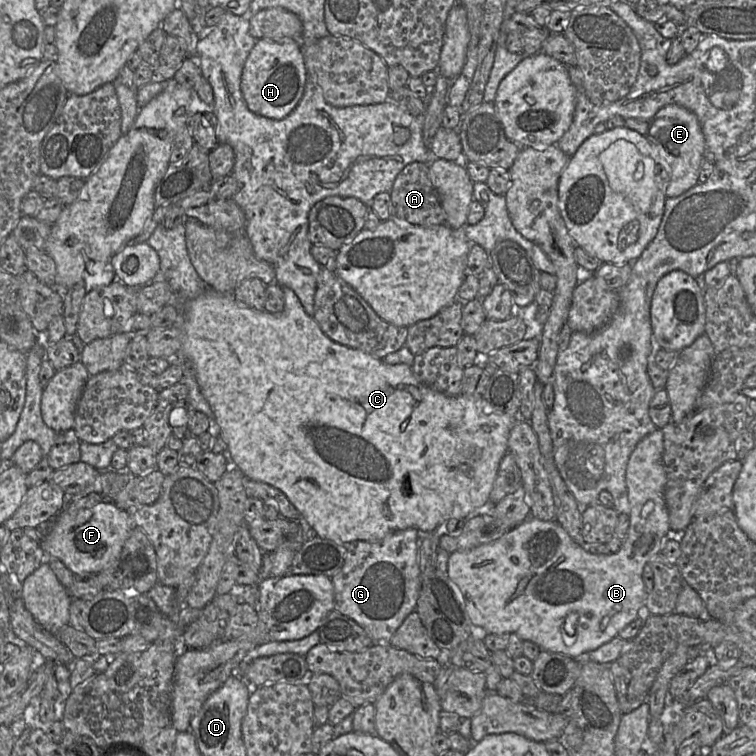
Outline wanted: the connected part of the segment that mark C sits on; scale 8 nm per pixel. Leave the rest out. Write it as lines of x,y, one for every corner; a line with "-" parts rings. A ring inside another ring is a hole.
282,287
282,290
285,297
285,307
281,313
276,314
269,313
265,310
258,311
248,308
242,304
239,304
234,299
232,294
220,294
212,290
208,290
198,295
194,299
189,300
185,303
184,309
181,309
181,325
179,326
182,331
181,355
180,358
178,358
177,360
171,361
187,361
194,368
200,390
205,399
208,401
215,415
214,431
215,433
220,434
226,441
228,461
232,462
234,466
239,468
246,477
254,481
269,484
282,491
289,499
289,501
298,510
301,518
307,522
307,524
313,529
316,535
320,536
321,538
332,540
338,544
347,544
354,541
379,542
390,533
409,528
417,529
419,532
423,532
423,534
428,533
436,529
441,529
444,524
451,518
466,519
471,512
473,512
477,508
484,506
488,501
490,501
490,492
497,477
500,462
508,451
508,438
510,430
517,421
517,418
515,416
495,410
495,408
481,396
469,396
465,394
460,394
458,396
451,397
436,390
433,390
422,384
415,377
412,367
407,364
386,364
382,361
382,359
378,359
370,355
369,353
339,344
331,340
321,330
320,326
314,320
314,318
306,313
295,292
288,287

